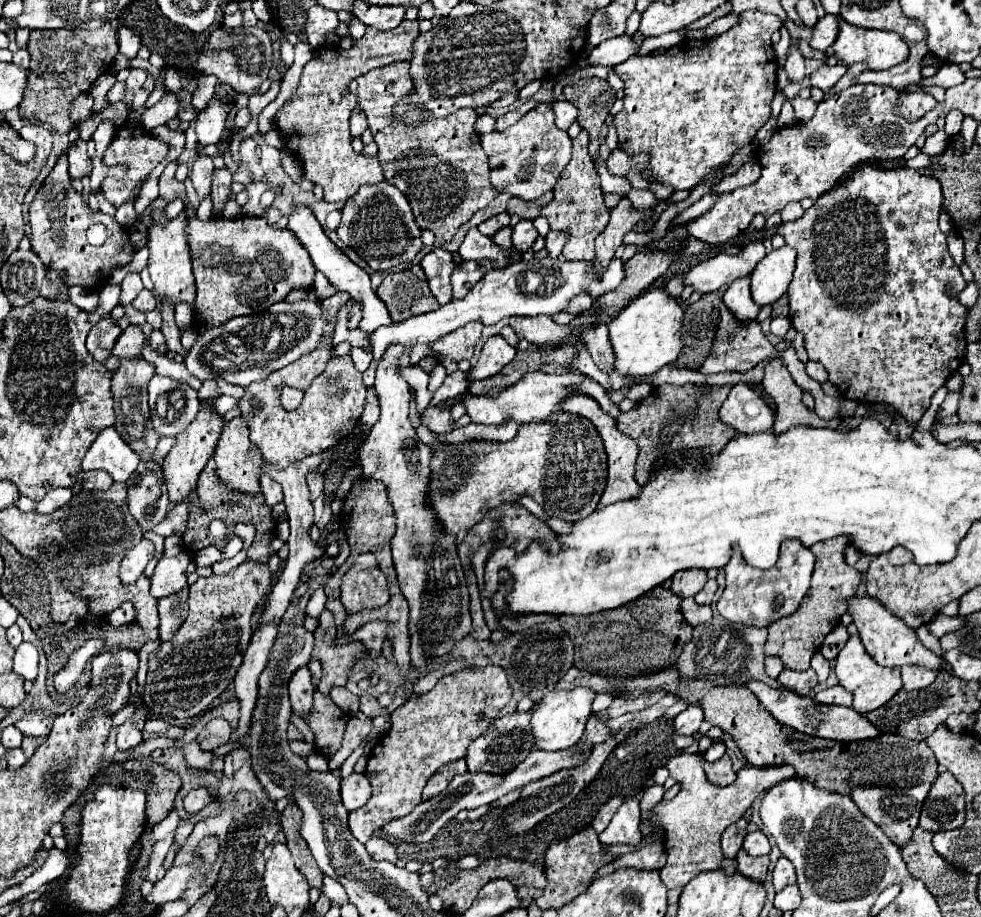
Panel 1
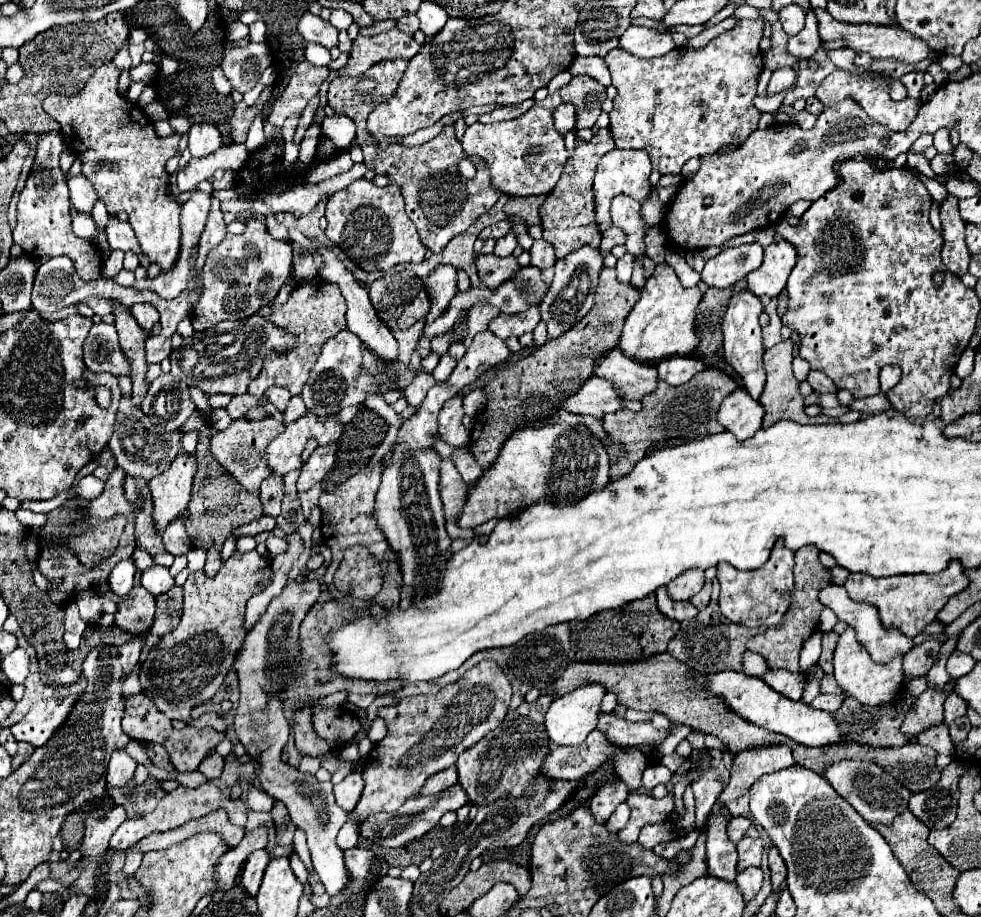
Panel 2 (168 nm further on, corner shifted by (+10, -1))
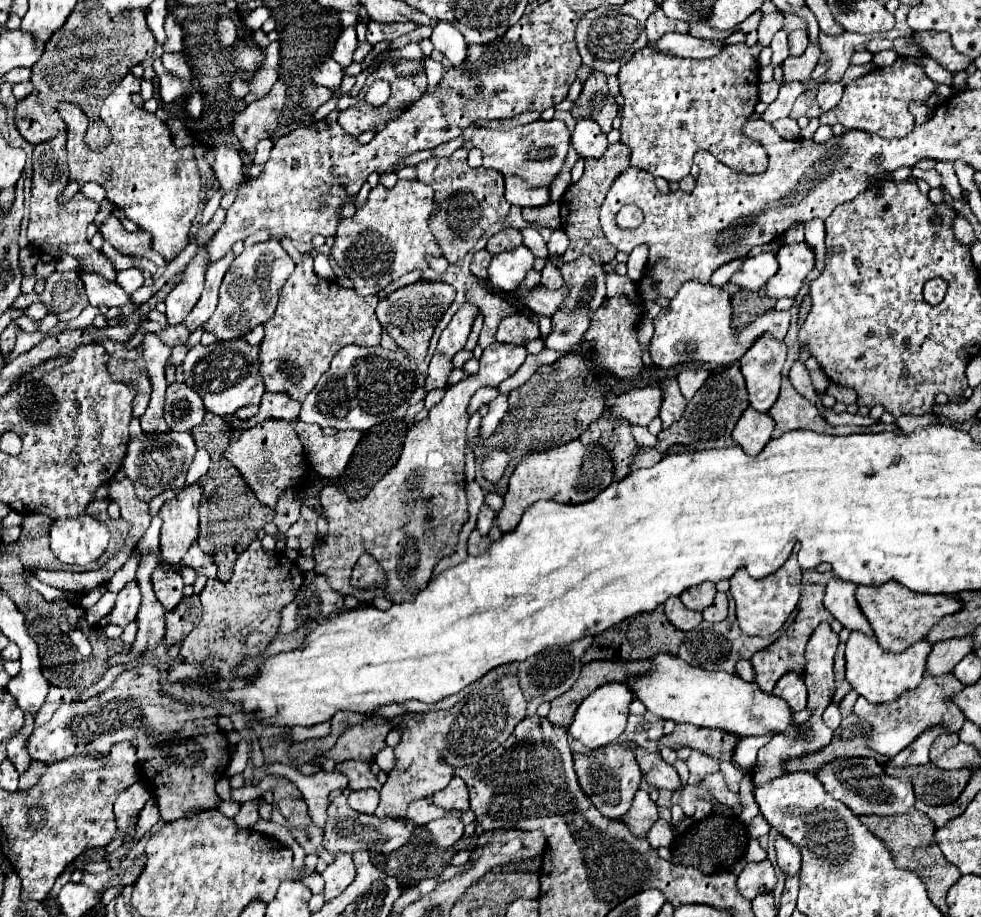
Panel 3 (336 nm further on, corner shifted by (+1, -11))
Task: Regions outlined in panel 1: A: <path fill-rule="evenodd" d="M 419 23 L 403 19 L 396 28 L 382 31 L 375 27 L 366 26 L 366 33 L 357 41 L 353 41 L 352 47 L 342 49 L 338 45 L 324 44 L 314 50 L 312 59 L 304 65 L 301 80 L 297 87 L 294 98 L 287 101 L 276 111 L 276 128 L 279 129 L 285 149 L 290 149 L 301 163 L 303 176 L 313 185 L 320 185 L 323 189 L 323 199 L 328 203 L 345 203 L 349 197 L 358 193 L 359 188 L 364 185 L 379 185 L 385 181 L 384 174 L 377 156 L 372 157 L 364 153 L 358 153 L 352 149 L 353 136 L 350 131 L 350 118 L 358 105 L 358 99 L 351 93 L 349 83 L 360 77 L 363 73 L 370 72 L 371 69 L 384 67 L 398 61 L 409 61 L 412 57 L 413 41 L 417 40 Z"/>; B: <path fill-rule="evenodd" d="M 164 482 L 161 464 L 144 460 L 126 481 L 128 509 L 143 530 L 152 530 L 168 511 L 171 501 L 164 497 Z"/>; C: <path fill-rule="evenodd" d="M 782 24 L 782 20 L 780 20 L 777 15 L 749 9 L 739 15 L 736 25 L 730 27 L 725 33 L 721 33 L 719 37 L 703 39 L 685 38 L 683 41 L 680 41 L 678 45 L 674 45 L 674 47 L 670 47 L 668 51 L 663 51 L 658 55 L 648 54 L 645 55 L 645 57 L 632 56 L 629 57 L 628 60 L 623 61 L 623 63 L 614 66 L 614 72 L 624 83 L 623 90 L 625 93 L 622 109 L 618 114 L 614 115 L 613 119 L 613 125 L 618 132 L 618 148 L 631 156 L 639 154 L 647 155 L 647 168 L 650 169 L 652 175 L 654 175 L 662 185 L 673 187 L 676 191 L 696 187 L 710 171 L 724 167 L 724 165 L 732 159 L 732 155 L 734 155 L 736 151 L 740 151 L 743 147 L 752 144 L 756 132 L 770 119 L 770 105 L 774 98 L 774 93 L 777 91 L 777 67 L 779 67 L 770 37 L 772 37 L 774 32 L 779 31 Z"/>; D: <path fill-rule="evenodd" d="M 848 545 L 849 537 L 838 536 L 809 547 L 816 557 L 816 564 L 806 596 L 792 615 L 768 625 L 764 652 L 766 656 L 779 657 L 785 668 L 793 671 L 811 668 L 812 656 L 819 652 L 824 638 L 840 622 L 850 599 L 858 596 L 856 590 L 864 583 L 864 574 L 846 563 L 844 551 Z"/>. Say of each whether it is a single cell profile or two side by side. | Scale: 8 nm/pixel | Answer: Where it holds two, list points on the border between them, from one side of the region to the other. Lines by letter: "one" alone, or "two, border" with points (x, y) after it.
A: one
B: one
C: one
D: one

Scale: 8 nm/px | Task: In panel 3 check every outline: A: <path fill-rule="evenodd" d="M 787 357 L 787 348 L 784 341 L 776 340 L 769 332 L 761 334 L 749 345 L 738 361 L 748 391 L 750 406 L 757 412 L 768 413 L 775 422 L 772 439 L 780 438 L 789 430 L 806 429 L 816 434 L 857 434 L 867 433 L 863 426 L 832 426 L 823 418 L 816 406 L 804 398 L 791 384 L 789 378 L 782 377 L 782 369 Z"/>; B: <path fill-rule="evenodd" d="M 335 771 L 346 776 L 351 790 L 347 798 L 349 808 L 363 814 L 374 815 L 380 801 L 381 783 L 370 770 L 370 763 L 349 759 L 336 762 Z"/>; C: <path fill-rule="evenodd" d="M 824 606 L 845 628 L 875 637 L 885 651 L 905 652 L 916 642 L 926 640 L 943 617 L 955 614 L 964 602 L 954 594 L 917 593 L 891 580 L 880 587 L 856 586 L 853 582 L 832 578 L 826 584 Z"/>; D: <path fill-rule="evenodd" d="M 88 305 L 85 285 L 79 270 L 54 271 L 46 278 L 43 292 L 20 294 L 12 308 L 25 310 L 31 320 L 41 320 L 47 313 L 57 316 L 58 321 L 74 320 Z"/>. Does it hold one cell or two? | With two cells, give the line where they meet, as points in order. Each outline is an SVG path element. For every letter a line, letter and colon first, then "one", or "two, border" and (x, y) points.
A: two, border (782, 377), (778, 395), (768, 409), (768, 412)
B: two, border (351, 791), (368, 787), (374, 787), (379, 791)
C: two, border (857, 586), (855, 589), (856, 601), (874, 636)
D: two, border (24, 309), (33, 301), (38, 301), (48, 312)

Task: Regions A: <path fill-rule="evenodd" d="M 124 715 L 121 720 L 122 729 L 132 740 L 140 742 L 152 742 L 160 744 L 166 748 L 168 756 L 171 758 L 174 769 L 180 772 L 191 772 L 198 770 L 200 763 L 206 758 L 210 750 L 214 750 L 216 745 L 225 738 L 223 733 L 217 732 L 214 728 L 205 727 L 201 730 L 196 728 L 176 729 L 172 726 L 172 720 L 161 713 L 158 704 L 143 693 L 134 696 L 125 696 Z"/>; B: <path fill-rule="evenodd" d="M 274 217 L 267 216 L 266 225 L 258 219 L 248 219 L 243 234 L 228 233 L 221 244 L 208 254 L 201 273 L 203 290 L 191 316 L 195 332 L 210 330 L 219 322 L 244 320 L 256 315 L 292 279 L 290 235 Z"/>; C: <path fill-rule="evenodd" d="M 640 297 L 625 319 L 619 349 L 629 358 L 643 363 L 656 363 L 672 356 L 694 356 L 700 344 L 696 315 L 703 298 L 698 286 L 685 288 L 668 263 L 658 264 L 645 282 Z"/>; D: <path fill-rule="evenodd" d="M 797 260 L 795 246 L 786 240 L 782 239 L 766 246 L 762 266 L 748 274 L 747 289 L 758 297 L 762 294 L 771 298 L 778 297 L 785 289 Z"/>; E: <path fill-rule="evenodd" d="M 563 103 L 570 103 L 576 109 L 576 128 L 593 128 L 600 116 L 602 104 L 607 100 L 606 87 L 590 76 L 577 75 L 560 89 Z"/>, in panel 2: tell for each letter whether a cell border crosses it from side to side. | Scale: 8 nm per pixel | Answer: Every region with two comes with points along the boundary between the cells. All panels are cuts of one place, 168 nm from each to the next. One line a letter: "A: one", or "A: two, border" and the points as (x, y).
A: one
B: two, border (266, 225), (267, 231), (275, 239), (289, 243)
C: one
D: one
E: one

